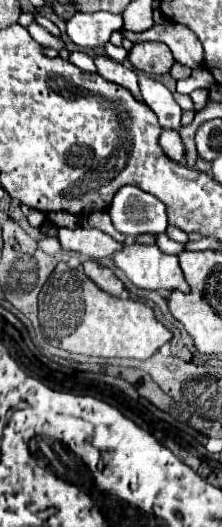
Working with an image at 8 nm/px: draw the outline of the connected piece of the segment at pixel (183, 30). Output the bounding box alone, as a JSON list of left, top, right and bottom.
[122,23,204,69]

